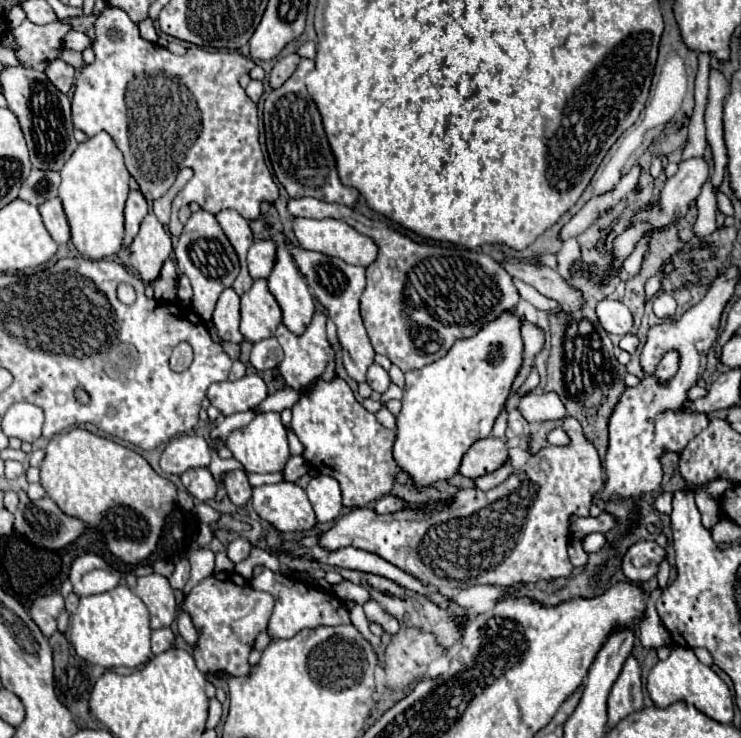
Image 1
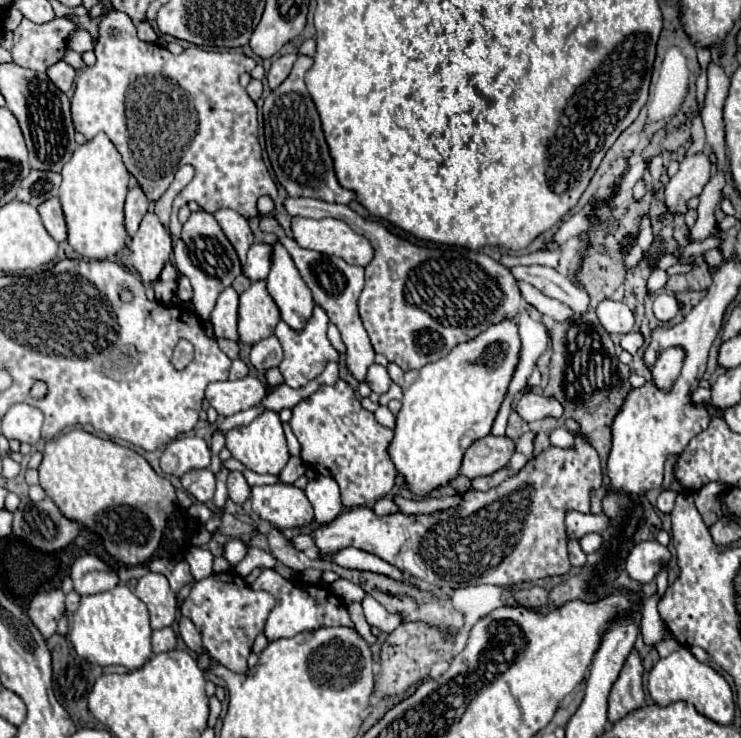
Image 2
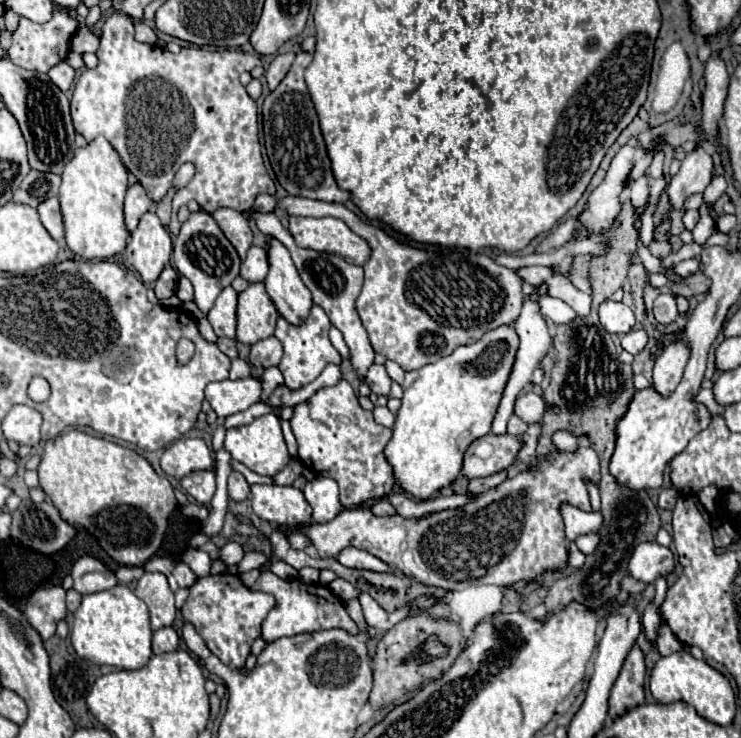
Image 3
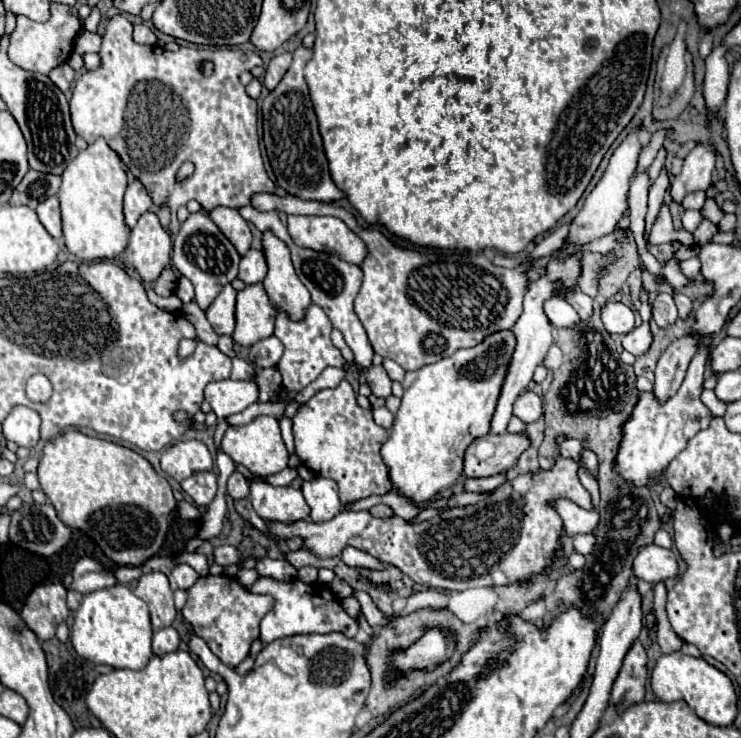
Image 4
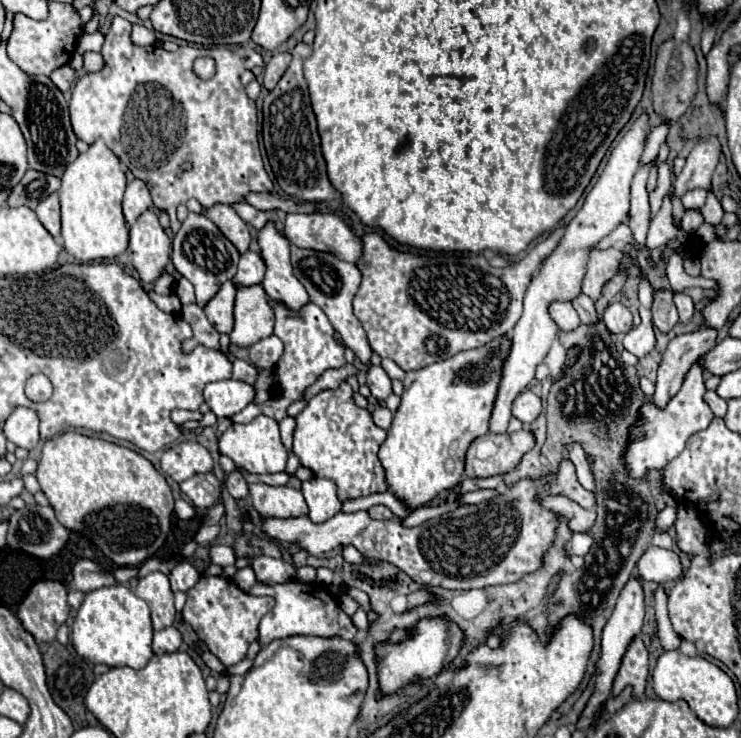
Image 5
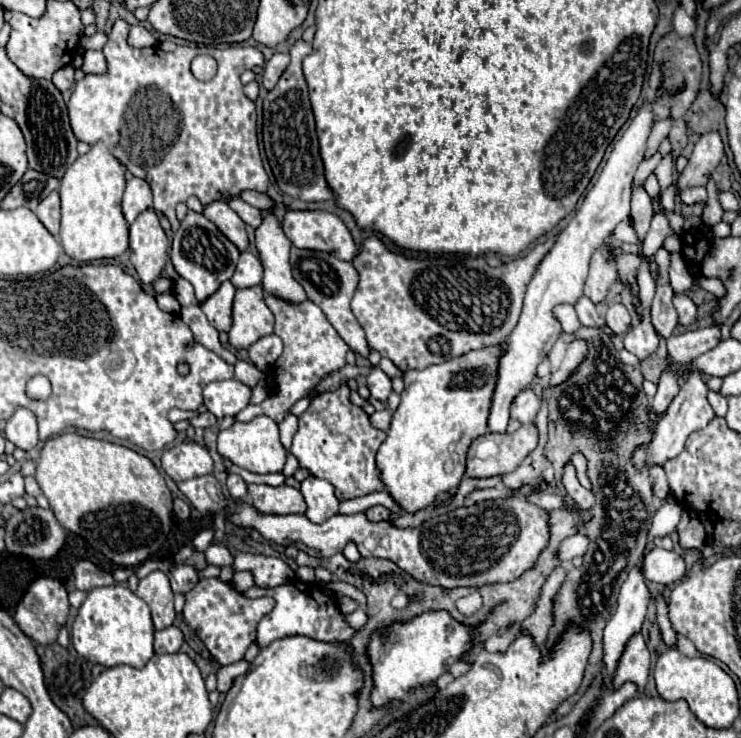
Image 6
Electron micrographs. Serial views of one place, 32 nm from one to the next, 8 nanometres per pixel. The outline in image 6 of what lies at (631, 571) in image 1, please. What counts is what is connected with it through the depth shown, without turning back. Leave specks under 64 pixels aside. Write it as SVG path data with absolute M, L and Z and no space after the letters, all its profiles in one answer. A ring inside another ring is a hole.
M654 548L642 560L642 570L648 580L658 584L676 584L686 574L686 562L680 554L668 552L664 548Z

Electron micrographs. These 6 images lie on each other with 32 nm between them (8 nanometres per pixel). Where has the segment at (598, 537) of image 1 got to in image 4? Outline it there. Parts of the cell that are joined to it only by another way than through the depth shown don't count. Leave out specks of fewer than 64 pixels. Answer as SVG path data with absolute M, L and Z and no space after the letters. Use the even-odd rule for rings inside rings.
M576 534L574 536L574 552L586 556L594 548L594 534Z

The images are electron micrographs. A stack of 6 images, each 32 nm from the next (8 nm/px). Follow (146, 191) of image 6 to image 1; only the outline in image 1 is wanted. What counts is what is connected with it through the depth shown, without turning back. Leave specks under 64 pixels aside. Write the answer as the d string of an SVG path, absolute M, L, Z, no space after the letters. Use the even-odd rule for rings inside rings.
M130 190L128 200L126 200L126 238L124 238L124 246L130 246L130 242L134 240L134 236L138 234L138 226L142 222L142 218L148 212L148 204L146 198L140 190Z

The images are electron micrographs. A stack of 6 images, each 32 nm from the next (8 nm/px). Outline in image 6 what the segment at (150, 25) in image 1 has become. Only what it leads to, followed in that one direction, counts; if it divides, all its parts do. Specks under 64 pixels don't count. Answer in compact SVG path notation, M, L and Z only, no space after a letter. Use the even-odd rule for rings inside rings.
M132 26L130 34L128 34L128 44L134 46L134 48L156 46L156 38L144 26Z

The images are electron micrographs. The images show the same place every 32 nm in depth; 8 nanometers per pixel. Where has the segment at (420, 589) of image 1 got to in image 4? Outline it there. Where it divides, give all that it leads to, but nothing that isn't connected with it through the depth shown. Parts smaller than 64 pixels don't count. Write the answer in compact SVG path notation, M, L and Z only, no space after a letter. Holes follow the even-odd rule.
M346 546L342 550L342 560L348 564L348 566L370 566L370 568L382 568L384 564L378 562L374 556L368 556L366 552L354 548L354 546Z

